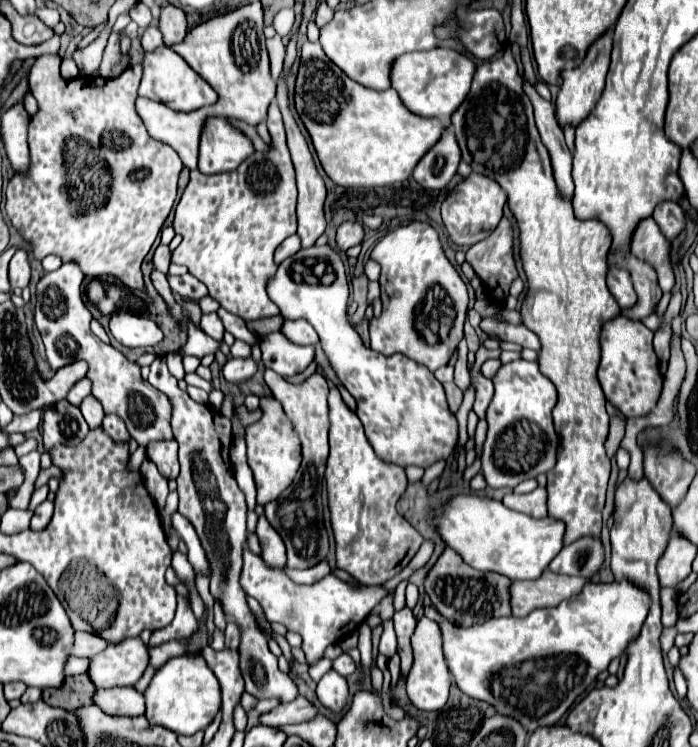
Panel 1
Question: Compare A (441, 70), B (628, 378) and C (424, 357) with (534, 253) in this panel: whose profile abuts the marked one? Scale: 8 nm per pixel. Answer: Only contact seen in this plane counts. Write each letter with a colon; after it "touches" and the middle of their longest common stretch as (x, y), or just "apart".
A: touches (469, 91)
B: touches (600, 356)
C: apart

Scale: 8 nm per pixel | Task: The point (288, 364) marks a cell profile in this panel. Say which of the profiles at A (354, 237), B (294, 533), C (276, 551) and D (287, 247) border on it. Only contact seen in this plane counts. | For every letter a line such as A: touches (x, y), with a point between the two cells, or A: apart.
A: apart
B: touches (274, 371)
C: apart
D: apart

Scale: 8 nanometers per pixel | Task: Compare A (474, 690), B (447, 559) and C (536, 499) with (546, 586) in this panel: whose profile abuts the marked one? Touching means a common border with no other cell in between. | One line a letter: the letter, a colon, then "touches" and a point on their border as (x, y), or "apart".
A: touches (550, 606)
B: touches (510, 598)
C: apart

